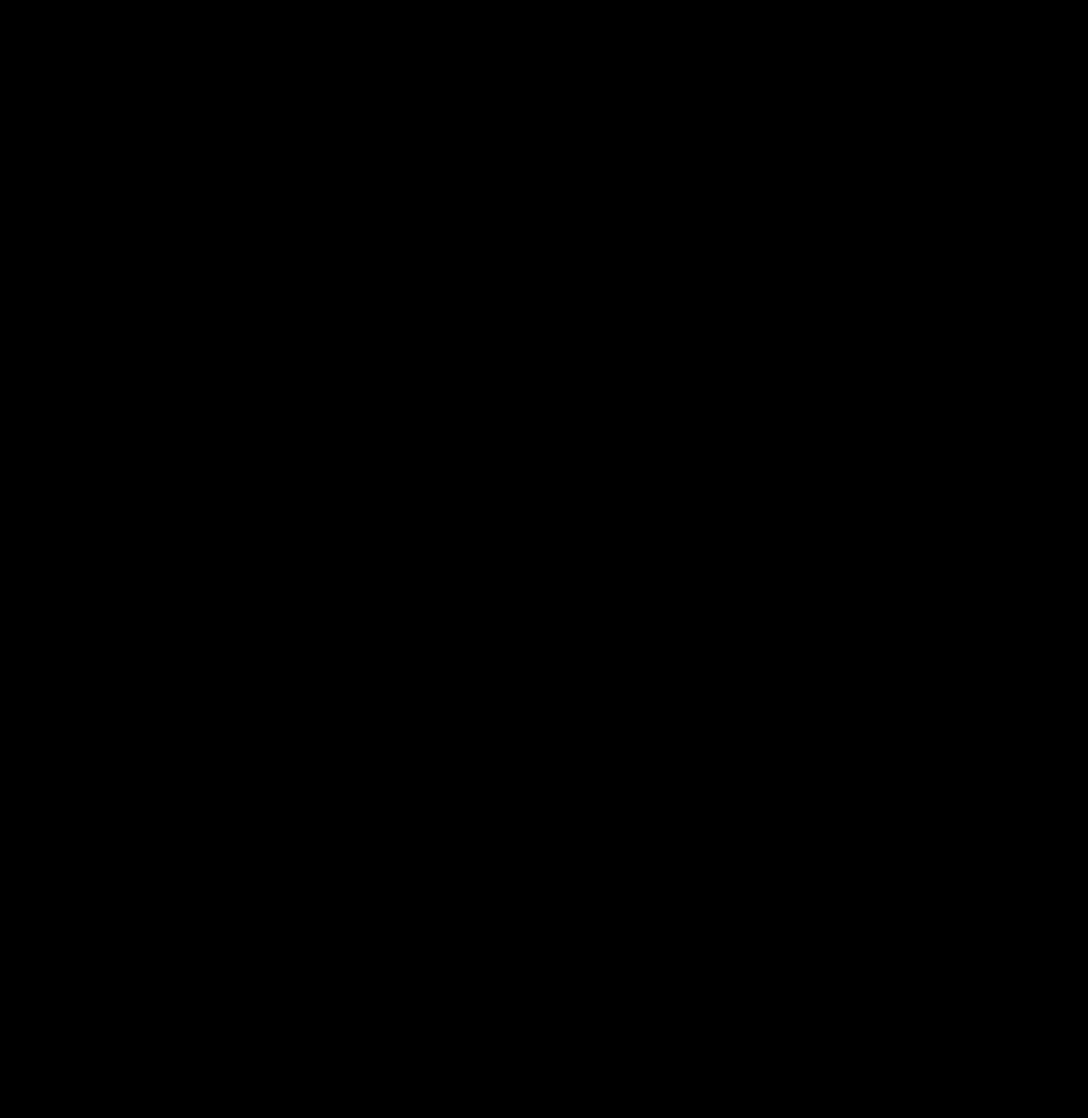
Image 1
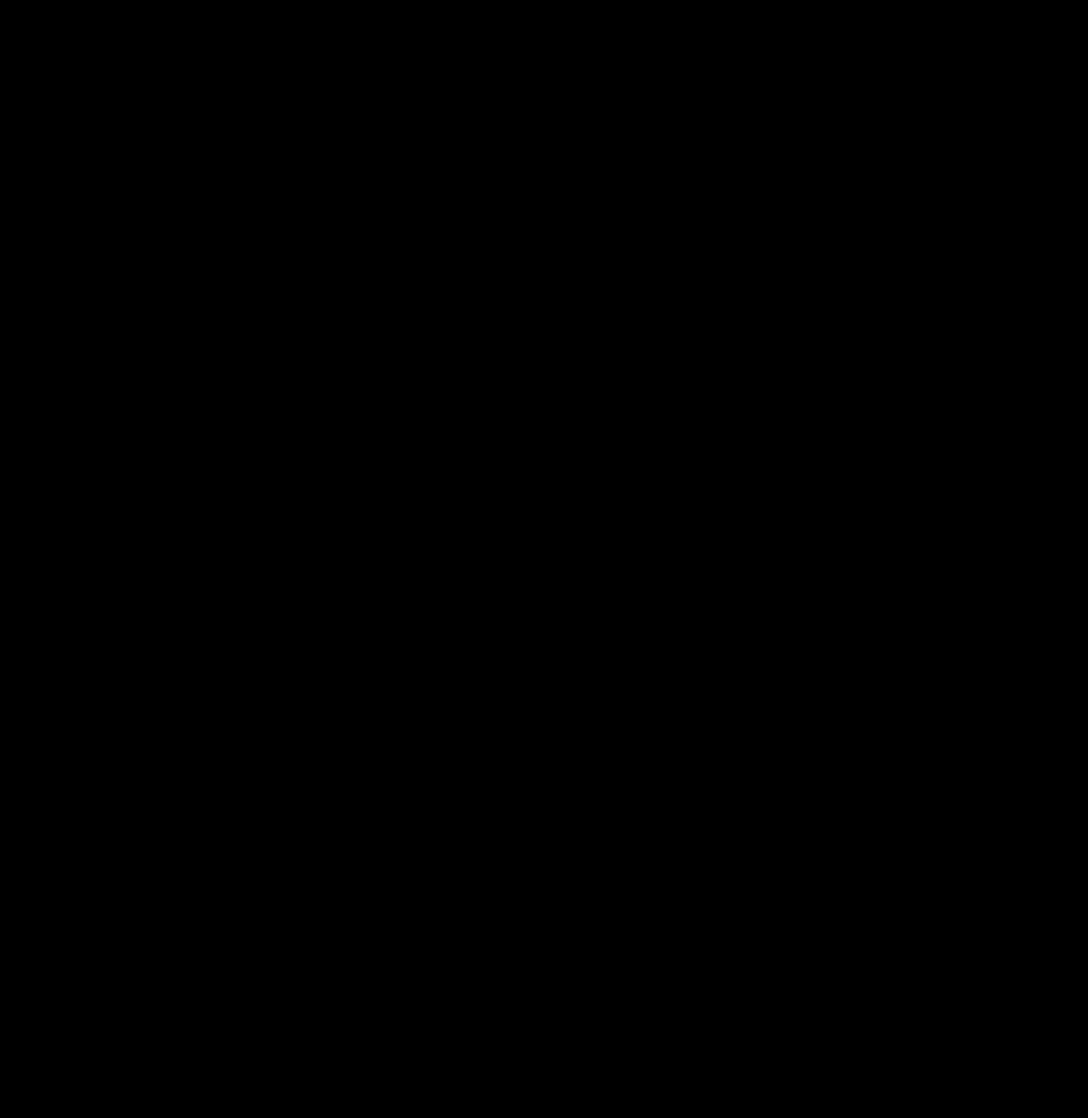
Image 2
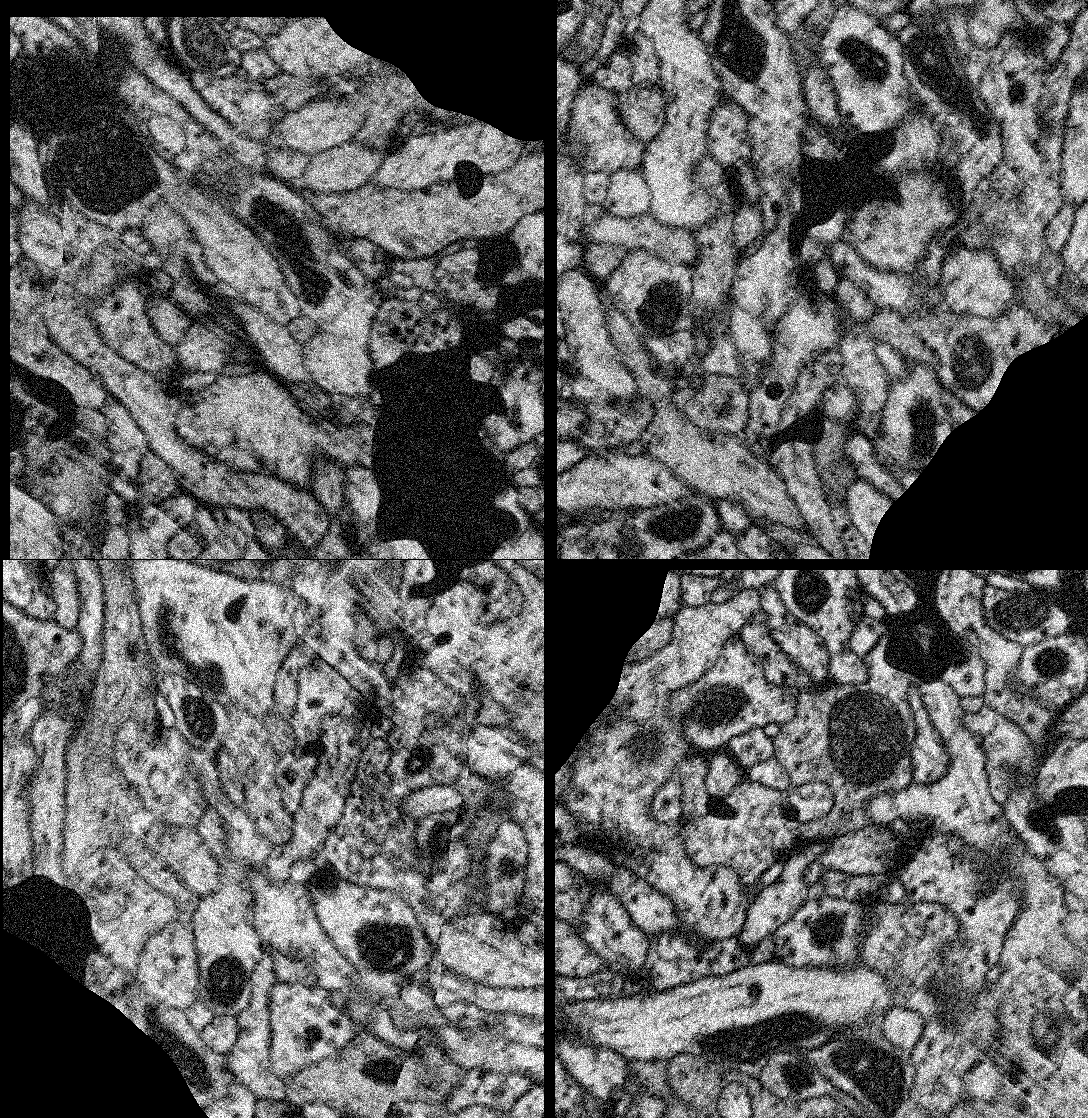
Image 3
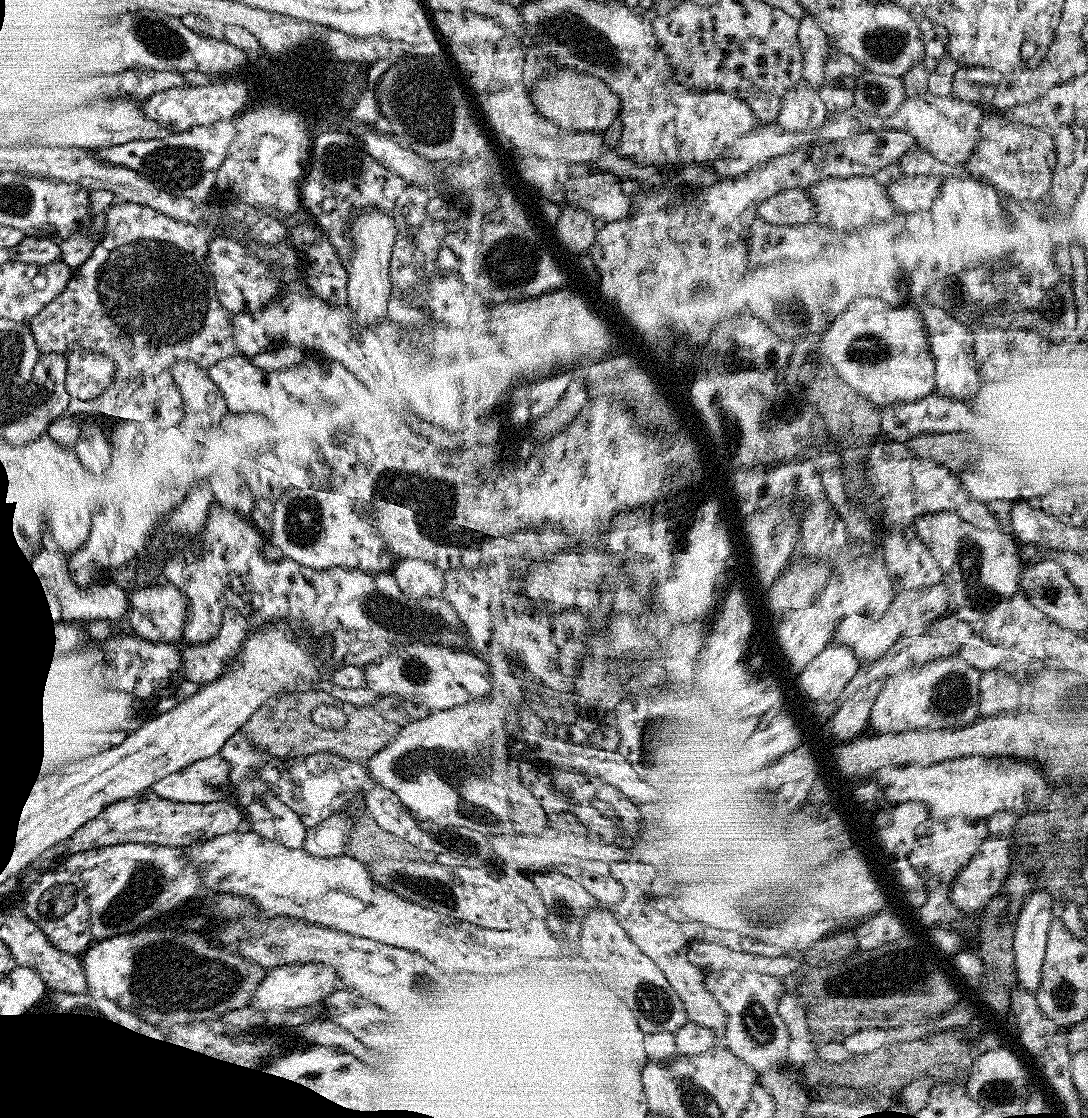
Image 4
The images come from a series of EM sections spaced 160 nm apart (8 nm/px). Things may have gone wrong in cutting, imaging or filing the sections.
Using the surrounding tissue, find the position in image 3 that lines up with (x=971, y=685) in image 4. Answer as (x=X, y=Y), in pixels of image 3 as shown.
(x=673, y=331)

